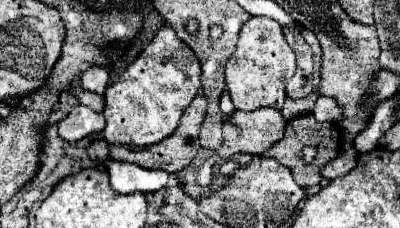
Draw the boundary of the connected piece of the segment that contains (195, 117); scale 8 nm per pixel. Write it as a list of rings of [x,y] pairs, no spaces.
[[[196,94],[194,102],[190,102],[190,106],[184,110],[184,116],[178,124],[178,128],[174,130],[174,134],[170,134],[170,138],[164,138],[162,142],[154,144],[154,146],[146,146],[142,150],[132,150],[128,146],[110,146],[110,158],[122,160],[122,162],[132,162],[138,164],[142,168],[152,168],[152,170],[166,170],[166,172],[178,172],[184,166],[188,166],[192,162],[192,158],[196,156],[196,152],[200,150],[198,144],[198,134],[200,134],[200,124],[204,120],[206,114],[206,96]]]

